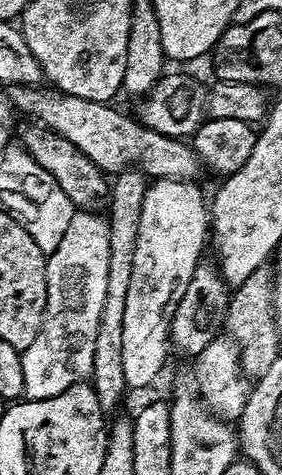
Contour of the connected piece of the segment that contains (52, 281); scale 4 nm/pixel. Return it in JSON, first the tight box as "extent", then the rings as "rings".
{"extent":[21,209,110,400],"rings":[[[77,209],[60,246],[46,258],[46,313],[40,334],[32,346],[21,349],[24,366],[24,396],[47,400],[68,386],[85,383],[94,373],[93,355],[100,315],[108,288],[110,223],[101,213]]]}

